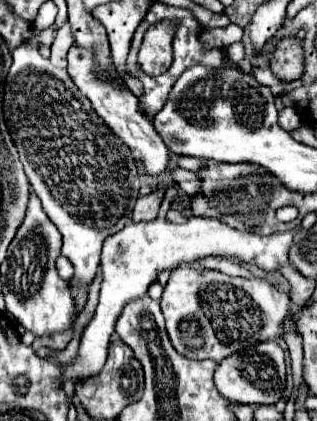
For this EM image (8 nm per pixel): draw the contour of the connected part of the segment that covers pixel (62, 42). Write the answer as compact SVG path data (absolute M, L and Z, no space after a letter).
M66 21L60 29L58 29L58 37L52 45L52 57L50 61L56 65L56 67L66 67L66 53L70 49L70 45L74 43L74 37L72 37L72 29L70 29L70 23Z

